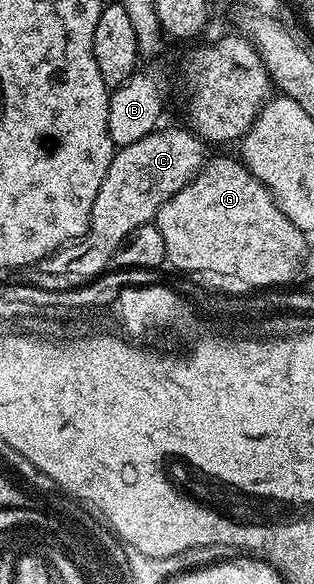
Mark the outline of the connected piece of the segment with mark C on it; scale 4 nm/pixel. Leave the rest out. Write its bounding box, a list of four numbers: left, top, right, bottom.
[41,128,208,278]

